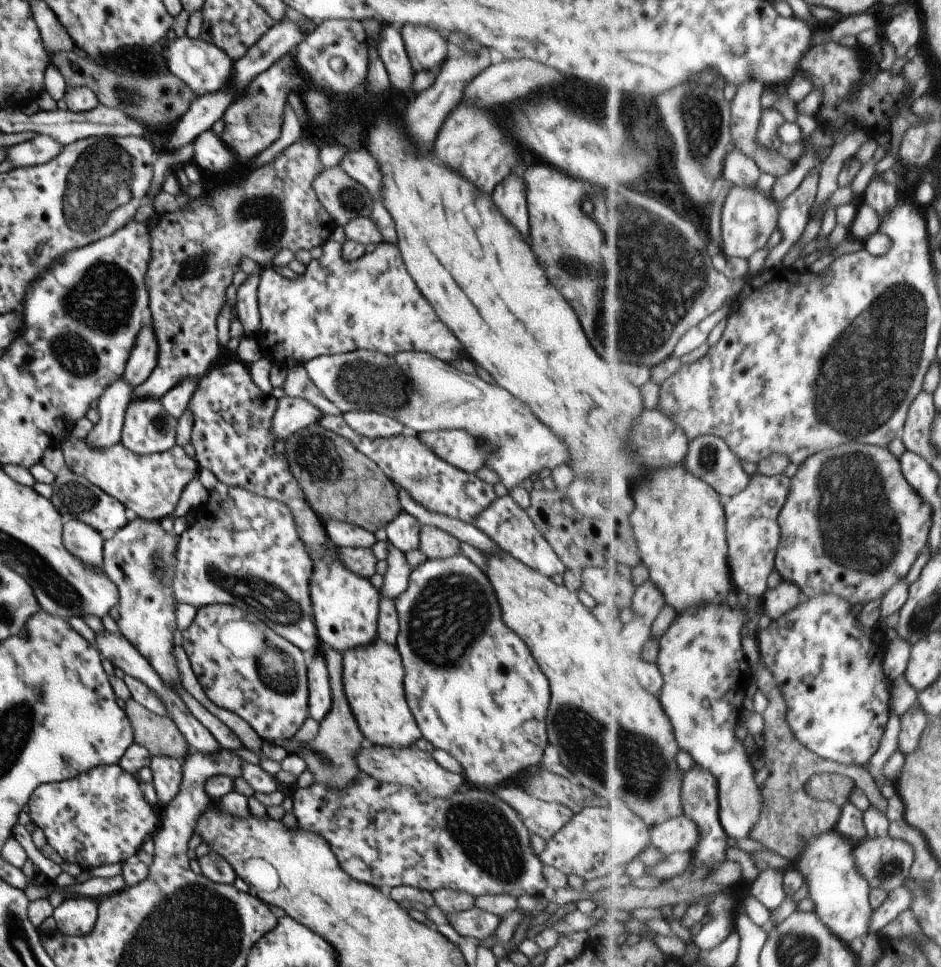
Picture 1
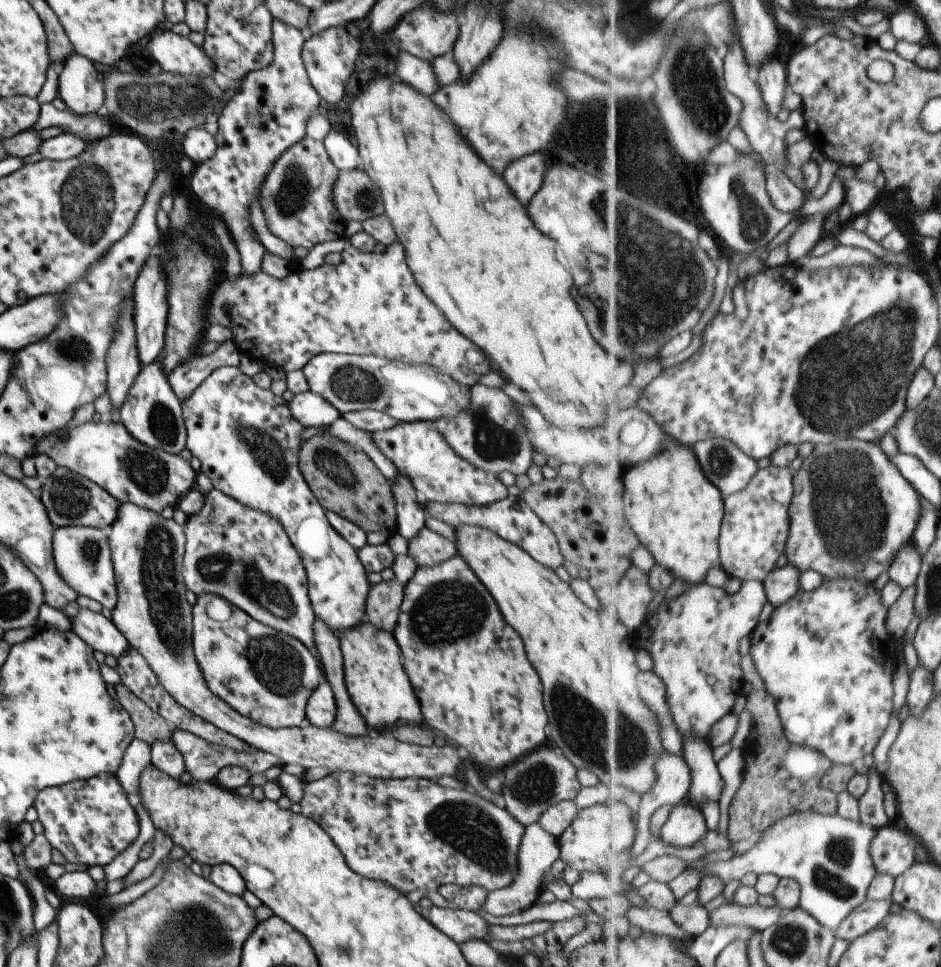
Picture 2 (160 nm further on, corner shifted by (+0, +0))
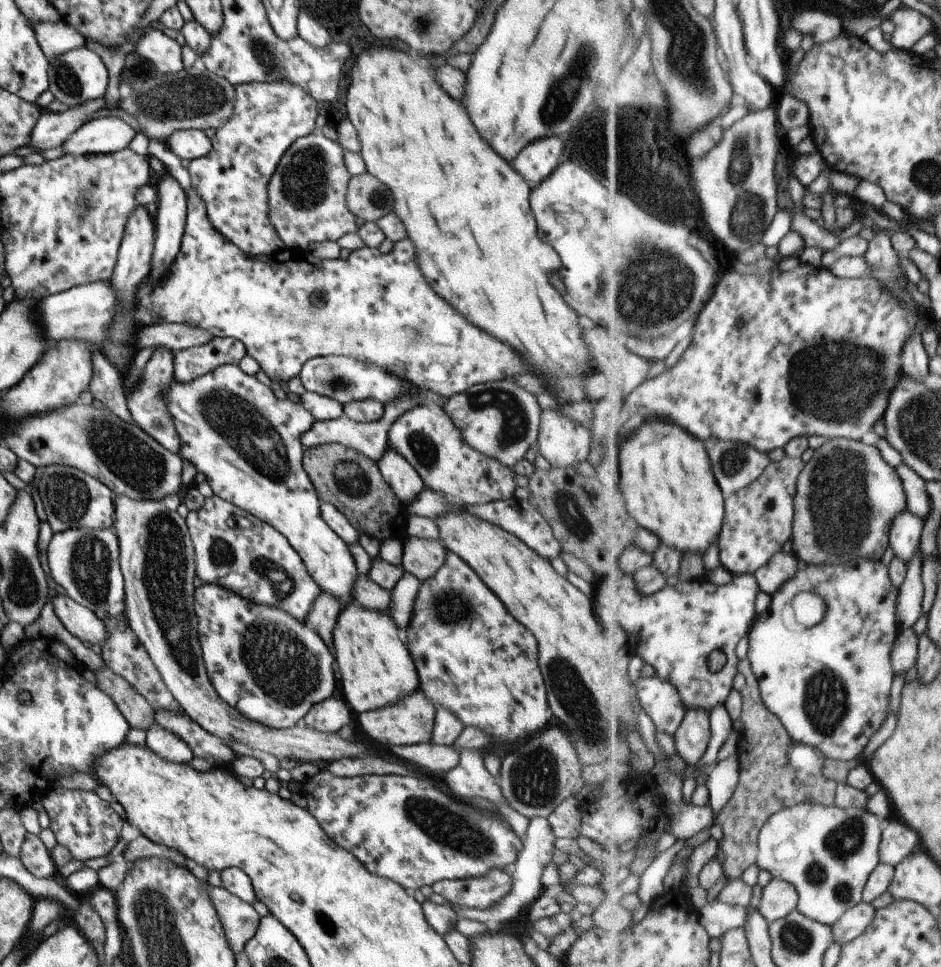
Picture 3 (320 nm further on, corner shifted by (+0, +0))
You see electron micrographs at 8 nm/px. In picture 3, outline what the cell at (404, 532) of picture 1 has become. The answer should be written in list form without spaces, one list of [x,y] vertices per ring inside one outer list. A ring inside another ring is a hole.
[[[387,447],[376,460],[380,476],[389,485],[403,507],[423,488],[423,483],[413,467],[391,447]]]

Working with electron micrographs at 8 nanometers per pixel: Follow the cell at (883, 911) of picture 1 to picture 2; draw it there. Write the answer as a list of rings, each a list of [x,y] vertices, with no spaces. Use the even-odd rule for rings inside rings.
[[[867,899],[846,918],[841,928],[836,930],[836,936],[849,943],[857,937],[867,934],[879,926],[880,922],[892,912],[893,900],[872,901]]]

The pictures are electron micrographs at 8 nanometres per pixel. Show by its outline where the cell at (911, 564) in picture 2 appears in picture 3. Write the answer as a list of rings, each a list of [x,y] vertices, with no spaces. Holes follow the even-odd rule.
[[[908,509],[900,514],[895,519],[894,525],[891,526],[890,547],[894,556],[905,560],[907,566],[909,566],[913,554],[921,548],[924,526],[925,521]]]

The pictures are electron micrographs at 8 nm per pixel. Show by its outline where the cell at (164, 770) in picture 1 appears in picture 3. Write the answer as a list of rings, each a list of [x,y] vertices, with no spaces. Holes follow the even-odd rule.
[[[155,725],[145,731],[145,743],[155,754],[166,761],[188,763],[194,756],[191,749],[174,732]]]

